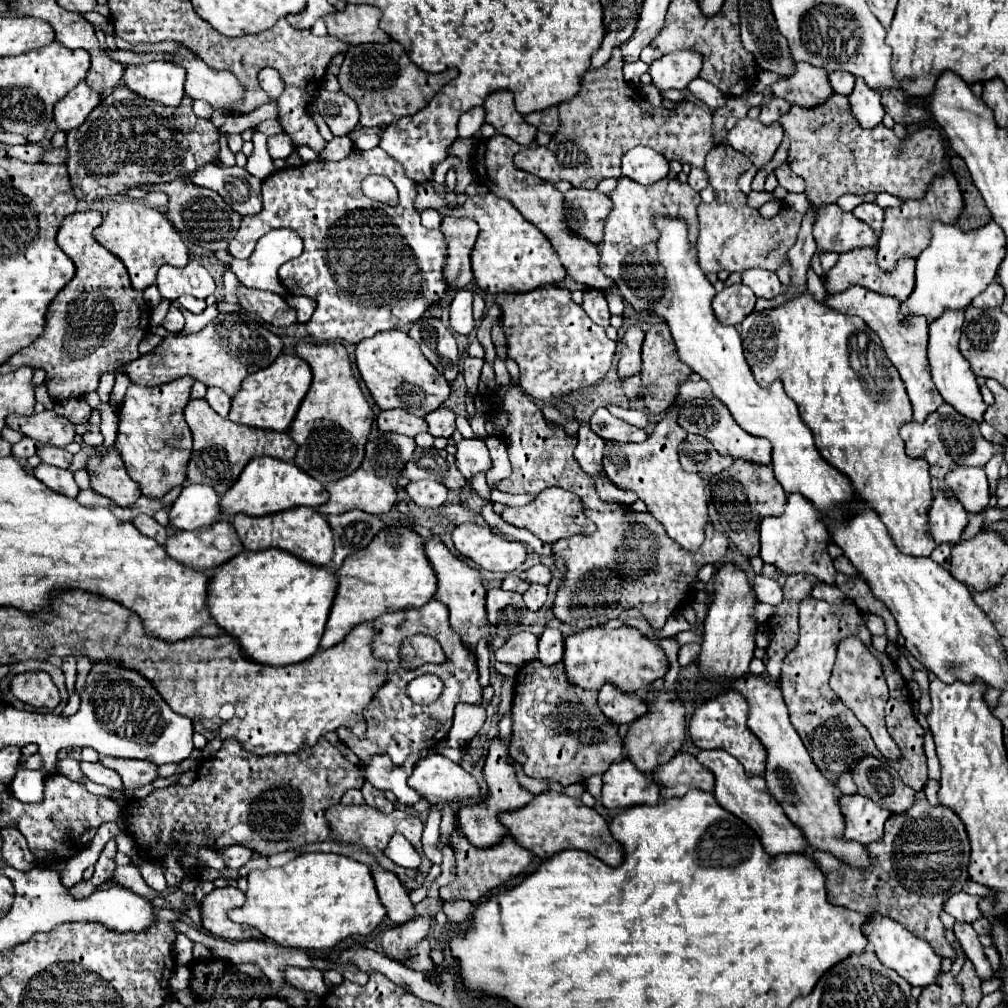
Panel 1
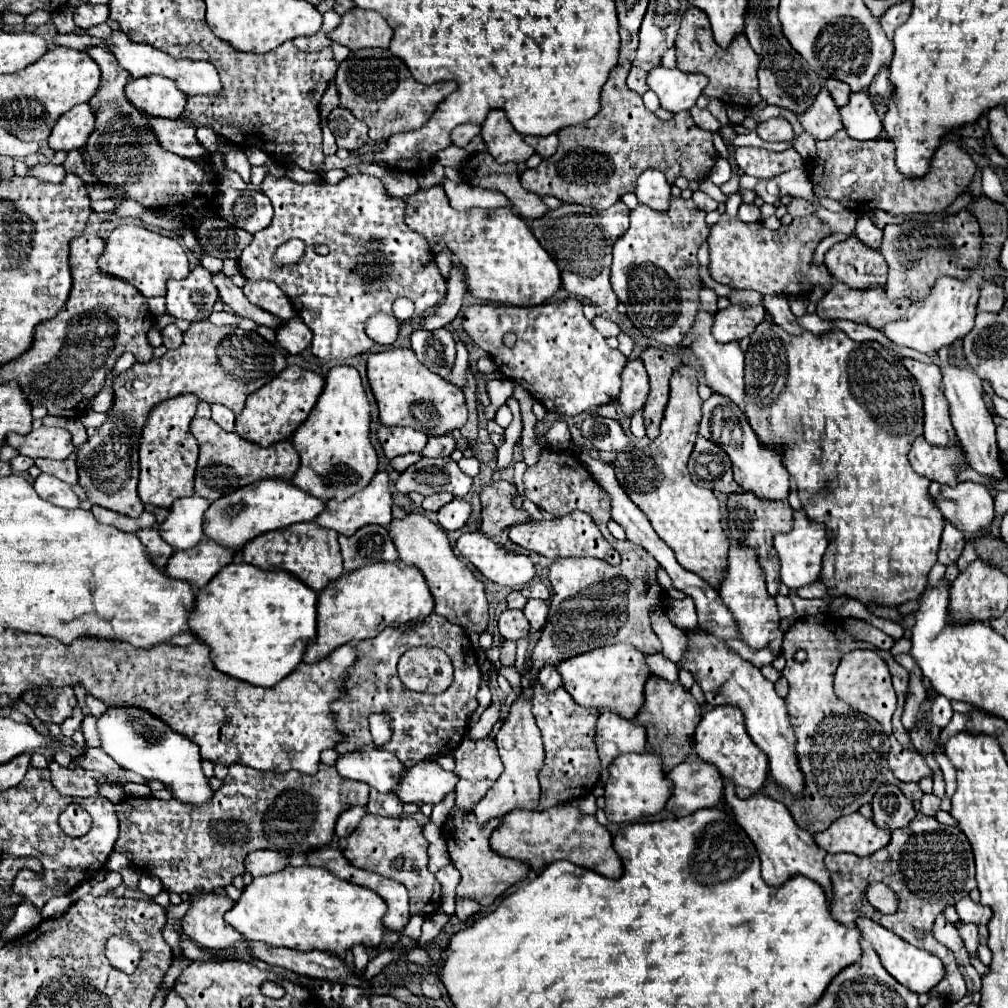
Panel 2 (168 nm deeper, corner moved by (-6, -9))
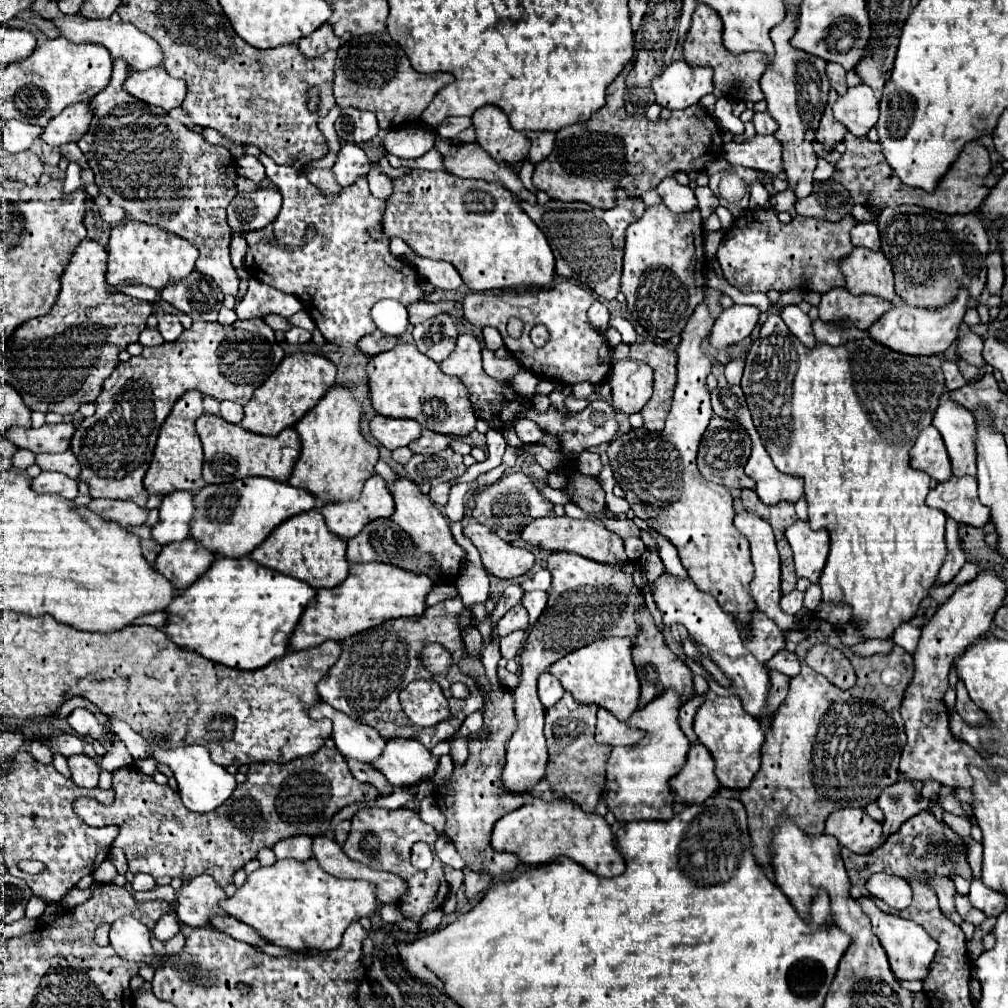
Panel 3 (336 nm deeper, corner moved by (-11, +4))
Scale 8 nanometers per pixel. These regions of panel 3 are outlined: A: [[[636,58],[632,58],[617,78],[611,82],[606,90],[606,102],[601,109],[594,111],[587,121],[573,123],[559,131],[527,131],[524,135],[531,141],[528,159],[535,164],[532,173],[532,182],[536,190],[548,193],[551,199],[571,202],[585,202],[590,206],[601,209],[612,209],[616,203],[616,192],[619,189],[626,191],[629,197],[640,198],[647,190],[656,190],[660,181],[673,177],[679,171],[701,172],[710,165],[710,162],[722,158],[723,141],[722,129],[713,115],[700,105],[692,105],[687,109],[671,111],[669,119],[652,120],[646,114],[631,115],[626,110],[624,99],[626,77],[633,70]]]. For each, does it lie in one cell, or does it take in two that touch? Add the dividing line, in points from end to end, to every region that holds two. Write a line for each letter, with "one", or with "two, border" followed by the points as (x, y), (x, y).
A: two, border (556, 132), (551, 152), (543, 160), (535, 164)

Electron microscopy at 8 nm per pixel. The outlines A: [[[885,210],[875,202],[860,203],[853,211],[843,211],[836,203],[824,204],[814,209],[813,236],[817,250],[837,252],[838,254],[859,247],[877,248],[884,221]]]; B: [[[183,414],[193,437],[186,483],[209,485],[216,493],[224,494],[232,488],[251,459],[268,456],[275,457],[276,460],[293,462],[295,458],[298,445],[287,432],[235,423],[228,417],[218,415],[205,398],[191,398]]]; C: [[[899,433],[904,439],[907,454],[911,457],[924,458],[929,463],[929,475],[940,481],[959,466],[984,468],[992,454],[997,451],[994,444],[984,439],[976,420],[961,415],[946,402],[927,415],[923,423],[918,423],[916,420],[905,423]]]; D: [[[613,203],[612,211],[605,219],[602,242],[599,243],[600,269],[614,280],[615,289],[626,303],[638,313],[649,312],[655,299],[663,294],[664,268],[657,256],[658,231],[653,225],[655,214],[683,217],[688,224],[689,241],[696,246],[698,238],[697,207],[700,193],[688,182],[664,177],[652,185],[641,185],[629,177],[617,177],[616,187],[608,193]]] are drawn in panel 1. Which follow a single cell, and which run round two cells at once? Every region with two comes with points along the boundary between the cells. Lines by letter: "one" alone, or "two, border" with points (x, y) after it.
A: two, border (852, 211), (855, 216), (867, 223), (877, 233)
B: one
C: one
D: one

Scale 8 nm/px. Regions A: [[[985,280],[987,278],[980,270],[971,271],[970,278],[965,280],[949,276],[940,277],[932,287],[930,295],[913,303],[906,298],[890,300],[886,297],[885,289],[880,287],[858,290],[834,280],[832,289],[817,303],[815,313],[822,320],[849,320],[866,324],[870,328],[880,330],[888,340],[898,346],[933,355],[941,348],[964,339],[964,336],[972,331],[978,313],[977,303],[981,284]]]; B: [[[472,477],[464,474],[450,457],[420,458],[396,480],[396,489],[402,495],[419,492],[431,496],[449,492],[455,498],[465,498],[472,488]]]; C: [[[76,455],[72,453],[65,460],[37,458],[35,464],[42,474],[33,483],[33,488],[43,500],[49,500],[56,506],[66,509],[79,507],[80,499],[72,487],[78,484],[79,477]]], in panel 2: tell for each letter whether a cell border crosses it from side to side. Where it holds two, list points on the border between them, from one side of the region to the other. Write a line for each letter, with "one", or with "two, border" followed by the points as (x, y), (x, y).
A: two, border (911, 303), (904, 315), (886, 323), (880, 330)
B: one
C: two, border (43, 473), (50, 473), (65, 481), (71, 487)

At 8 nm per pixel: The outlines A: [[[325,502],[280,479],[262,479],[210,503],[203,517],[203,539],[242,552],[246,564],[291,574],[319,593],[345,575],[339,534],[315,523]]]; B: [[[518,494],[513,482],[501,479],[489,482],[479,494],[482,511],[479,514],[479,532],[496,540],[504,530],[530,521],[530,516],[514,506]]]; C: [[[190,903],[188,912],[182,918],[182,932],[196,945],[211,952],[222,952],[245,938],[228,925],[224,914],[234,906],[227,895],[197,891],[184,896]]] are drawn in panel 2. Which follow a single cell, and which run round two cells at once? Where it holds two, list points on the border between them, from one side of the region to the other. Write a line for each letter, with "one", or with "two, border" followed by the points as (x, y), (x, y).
A: two, border (314, 521), (292, 523), (279, 529), (261, 533), (251, 539), (241, 551)
B: one
C: one

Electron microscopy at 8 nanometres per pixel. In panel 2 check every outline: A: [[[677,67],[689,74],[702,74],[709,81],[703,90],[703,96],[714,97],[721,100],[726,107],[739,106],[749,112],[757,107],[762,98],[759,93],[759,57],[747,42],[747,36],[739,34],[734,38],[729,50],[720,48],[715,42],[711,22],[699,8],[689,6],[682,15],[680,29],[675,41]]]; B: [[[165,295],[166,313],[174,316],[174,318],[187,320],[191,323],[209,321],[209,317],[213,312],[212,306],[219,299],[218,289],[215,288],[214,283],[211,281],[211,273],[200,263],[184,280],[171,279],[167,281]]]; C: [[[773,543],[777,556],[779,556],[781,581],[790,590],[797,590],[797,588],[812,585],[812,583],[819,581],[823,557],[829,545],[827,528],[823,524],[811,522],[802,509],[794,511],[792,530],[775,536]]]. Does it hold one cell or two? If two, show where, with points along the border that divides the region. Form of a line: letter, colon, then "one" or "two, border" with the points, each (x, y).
A: one
B: one
C: one

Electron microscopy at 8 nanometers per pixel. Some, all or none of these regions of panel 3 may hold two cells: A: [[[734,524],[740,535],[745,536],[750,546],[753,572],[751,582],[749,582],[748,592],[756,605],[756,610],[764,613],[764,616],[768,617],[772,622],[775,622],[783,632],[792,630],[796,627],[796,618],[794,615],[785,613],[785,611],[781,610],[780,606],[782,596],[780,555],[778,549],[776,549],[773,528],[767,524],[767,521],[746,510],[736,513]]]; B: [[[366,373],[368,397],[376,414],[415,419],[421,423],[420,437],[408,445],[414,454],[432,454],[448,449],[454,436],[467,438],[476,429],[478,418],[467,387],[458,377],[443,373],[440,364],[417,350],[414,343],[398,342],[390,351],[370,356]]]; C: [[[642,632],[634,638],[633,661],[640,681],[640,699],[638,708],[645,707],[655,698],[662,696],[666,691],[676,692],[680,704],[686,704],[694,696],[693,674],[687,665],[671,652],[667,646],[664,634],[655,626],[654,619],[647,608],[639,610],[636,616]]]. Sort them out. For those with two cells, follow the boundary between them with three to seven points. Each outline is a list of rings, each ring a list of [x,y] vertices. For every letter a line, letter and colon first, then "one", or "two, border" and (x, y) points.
A: one
B: two, border (422, 430), (429, 429), (453, 436)
C: one

